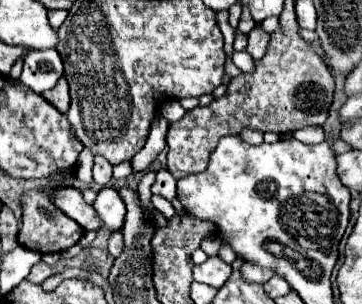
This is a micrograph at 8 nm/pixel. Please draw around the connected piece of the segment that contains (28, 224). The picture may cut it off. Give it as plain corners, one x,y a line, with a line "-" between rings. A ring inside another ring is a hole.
64,170
60,174
64,178
64,184
56,184
56,186
40,186
40,188
32,188
28,192
22,194
20,204
22,204
22,228
18,232
18,242
30,250
36,250
40,254
50,254
50,252
64,252
70,246
74,246
84,230
66,214
62,214
62,210
58,210
52,202
52,194
60,188
66,188
72,184
72,180
76,178
74,170

